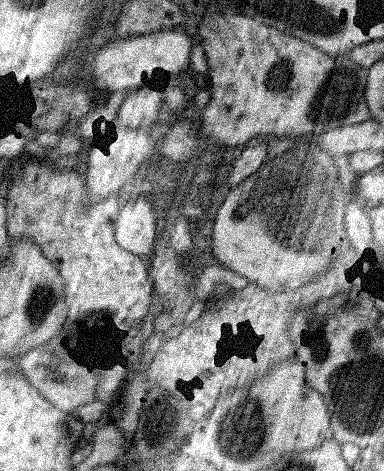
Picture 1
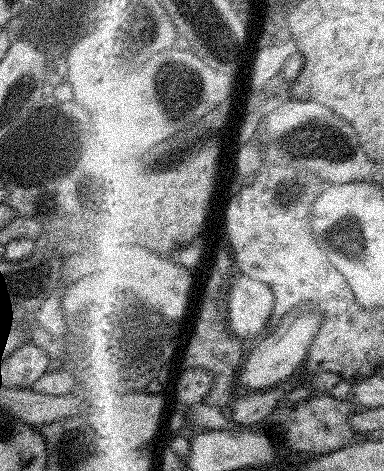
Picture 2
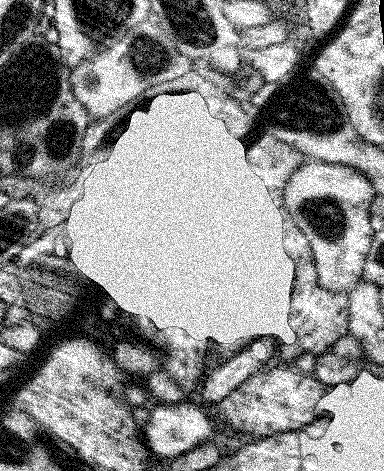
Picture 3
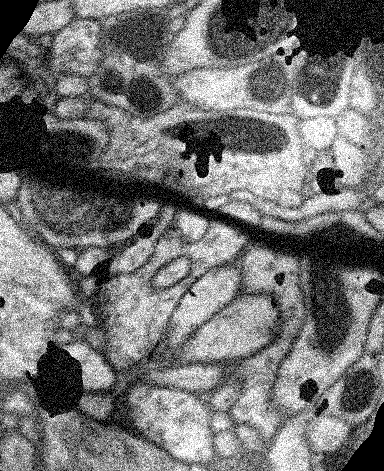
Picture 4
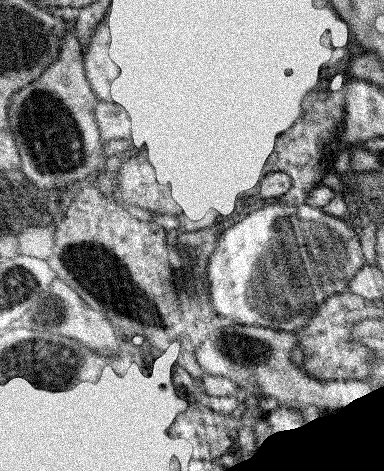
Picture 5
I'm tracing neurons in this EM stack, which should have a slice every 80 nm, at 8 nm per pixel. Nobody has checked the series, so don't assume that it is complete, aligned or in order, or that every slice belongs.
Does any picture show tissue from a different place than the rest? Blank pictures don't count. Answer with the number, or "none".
none

